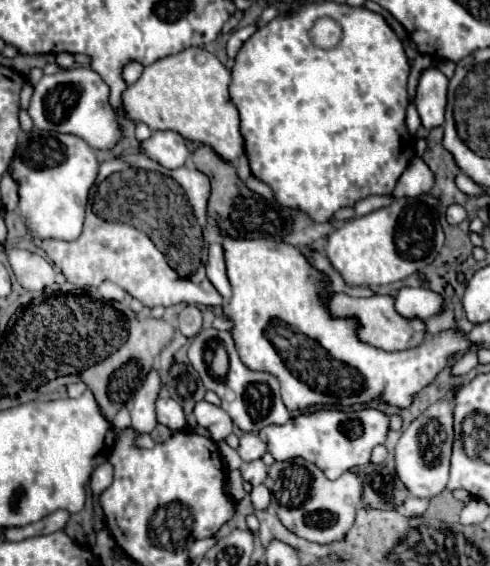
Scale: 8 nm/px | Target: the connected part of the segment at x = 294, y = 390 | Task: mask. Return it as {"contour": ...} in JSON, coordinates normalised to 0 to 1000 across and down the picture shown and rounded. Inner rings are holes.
{"contour":[[[447,412],[447,419],[459,440],[463,489],[476,507],[476,525],[455,553],[463,553],[480,571],[471,588],[480,595],[492,638],[504,648],[545,655],[573,673],[578,712],[594,730],[627,726],[639,716],[667,716],[667,719],[741,716],[765,701],[778,701],[806,719],[831,719],[839,712],[839,701],[859,684],[876,680],[916,634],[933,638],[957,613],[957,602],[933,585],[908,585],[892,595],[871,599],[853,611],[849,627],[843,618],[829,618],[814,627],[753,613],[724,595],[720,567],[676,564],[676,557],[659,542],[659,525],[655,525],[655,518],[671,511],[663,489],[659,482],[651,482],[643,472],[631,468],[627,454],[606,436],[549,422],[480,422],[463,419],[463,412]],[[667,627],[692,641],[667,641]]]}

